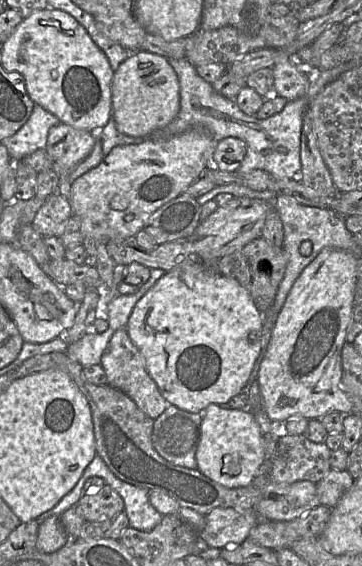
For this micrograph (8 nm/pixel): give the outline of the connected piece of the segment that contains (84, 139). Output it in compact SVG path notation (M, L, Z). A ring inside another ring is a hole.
M65 123L50 128L46 150L52 159L52 171L59 177L59 194L70 196L70 173L87 158L96 142L96 137L88 131L75 129Z

